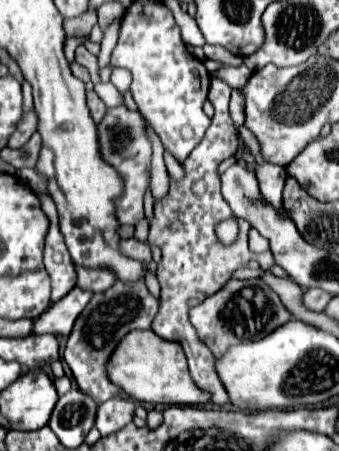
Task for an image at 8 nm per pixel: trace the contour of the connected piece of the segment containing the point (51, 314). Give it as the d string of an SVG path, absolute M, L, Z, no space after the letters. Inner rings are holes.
M78 286L72 288L62 300L54 302L42 316L38 316L38 320L34 320L34 332L68 336L74 326L74 320L86 308L90 298L92 298L92 292L80 290Z

